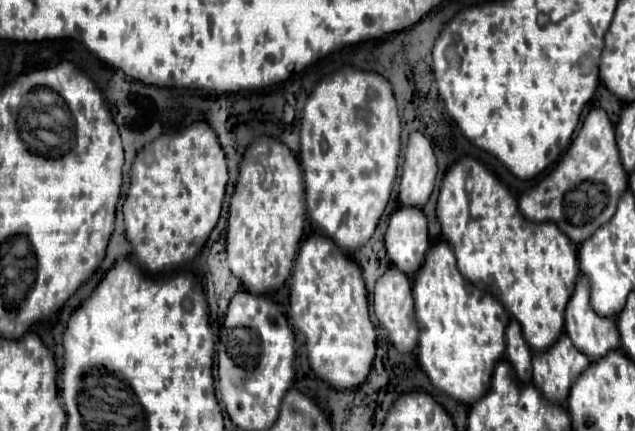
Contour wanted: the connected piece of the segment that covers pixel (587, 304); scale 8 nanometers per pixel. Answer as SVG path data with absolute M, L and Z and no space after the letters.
M579 271L579 275L575 279L573 295L567 301L567 309L565 309L565 333L569 333L573 345L577 349L581 349L585 355L589 355L589 359L599 359L599 357L607 355L609 351L619 349L617 321L613 317L603 317L603 315L595 313L595 309L591 307L591 281L589 281L589 277L583 271Z

